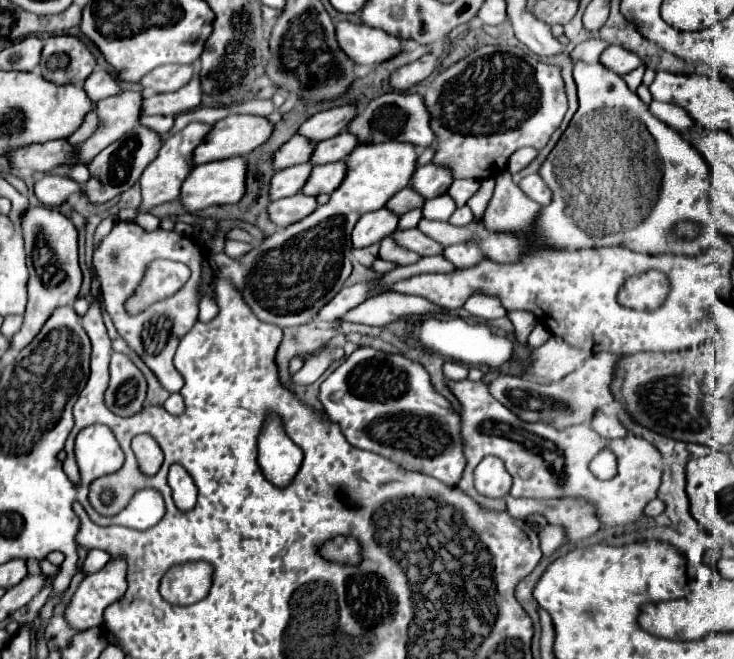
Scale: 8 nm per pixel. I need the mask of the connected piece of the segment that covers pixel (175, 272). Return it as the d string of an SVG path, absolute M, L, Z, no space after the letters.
M171 260L149 262L145 276L137 286L137 292L133 292L125 302L126 310L131 315L147 310L151 304L155 304L155 300L163 300L175 294L189 277L189 268L179 262Z

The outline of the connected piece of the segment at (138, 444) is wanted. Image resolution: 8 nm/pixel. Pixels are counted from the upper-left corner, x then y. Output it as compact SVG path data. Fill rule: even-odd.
M137 435L133 438L131 447L137 458L139 470L145 476L157 474L157 470L161 468L161 458L163 458L163 452L158 443L150 435Z

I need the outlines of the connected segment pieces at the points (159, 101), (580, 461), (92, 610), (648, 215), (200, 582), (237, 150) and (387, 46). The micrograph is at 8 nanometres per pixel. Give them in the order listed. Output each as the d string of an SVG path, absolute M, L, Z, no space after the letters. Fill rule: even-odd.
M193 78L181 90L169 94L153 94L145 98L141 114L163 114L163 116L177 116L197 108L201 104L201 80Z
M445 380L445 384L449 386L449 390L459 400L461 406L459 410L461 438L463 454L467 460L463 476L455 484L455 488L471 496L483 508L497 512L505 510L505 500L485 498L473 488L473 466L477 466L477 462L489 454L505 462L505 468L513 478L513 486L509 492L511 496L533 500L551 500L551 498L585 500L587 504L593 504L593 508L597 510L601 528L635 524L643 516L645 504L657 498L657 490L661 486L663 476L663 462L657 448L647 440L635 436L603 440L585 424L559 430L543 422L523 422L487 392L485 382ZM603 446L607 446L617 456L617 474L611 480L599 480L587 468L589 460Z
M115 560L103 570L85 576L65 608L65 620L73 630L87 630L89 626L95 626L93 622L101 622L103 610L127 590L125 570L125 562Z
M573 62L573 68L575 68L575 70L573 70L573 78L575 78L575 84L577 84L577 90L579 90L579 92L577 92L577 94L579 94L579 110L575 112L575 116L573 116L573 120L569 122L567 130L563 132L563 136L559 138L559 142L555 144L555 148L549 152L547 160L545 160L545 162L541 164L541 168L539 168L539 176L541 176L541 178L547 182L547 186L551 188L553 198L551 198L549 206L543 206L543 208L539 210L539 216L535 218L533 228L529 228L527 232L515 232L515 234L513 234L513 232L491 232L491 230L487 230L487 226L485 226L483 222L471 222L471 224L467 224L467 226L453 226L453 224L445 222L445 220L451 218L451 214L453 214L455 208L457 208L455 200L453 200L449 194L441 194L441 196L437 196L437 198L433 198L433 200L427 200L427 202L423 204L423 216L429 218L429 220L423 218L423 220L419 222L419 228L421 228L429 238L441 242L443 246L461 244L461 242L473 242L473 244L481 246L485 258L489 258L491 262L497 262L497 264L513 264L513 262L519 262L519 258L523 258L525 254L529 254L529 250L545 250L545 248L555 248L555 250L583 250L583 248L601 248L601 246L625 246L625 248L629 248L629 250L633 250L633 252L649 254L649 256L655 256L655 254L697 256L699 252L709 250L709 246L713 246L713 242L717 240L717 230L715 230L715 222L713 222L713 212L711 212L711 206L709 206L709 190L711 190L711 186L709 186L709 174L711 182L711 168L709 168L709 162L705 160L705 156L703 156L701 152L697 154L697 150L693 150L693 146L695 147L693 136L691 136L693 130L690 130L688 134L683 136L683 134L679 134L677 130L673 130L671 126L667 126L665 122L657 120L657 118L649 112L647 104L643 104L643 102L637 98L637 94L631 92L631 90L625 86L625 80L623 80L621 76L613 74L611 70L607 70L607 68L599 66L599 64L583 64L583 62ZM681 220L693 220L693 222L703 224L703 226L705 226L703 234L697 236L695 240L677 240L677 238L673 238L671 228L673 228L677 222L681 222Z
M187 562L173 566L161 580L161 596L171 604L195 604L211 588L211 566L207 562Z
M227 116L215 122L205 136L205 142L193 150L193 166L221 158L247 156L251 150L261 146L271 132L273 124L269 124L263 116Z
M353 22L337 24L337 40L339 46L349 54L349 58L353 58L357 64L369 64L369 66L385 64L403 50L401 38Z

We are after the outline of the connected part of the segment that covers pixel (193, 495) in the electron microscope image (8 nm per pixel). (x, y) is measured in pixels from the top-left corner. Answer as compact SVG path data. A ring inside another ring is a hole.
M179 464L171 466L169 472L169 486L173 490L173 502L179 510L191 510L195 506L197 500L197 486L195 482L189 478L187 470Z

